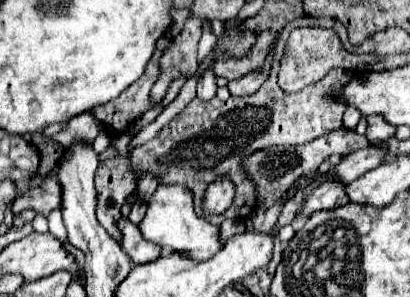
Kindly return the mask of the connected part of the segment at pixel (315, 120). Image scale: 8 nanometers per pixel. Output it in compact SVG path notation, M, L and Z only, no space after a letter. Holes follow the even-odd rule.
M299 17L285 25L281 39L275 49L273 57L273 73L269 81L253 95L247 97L229 97L227 101L221 101L217 97L209 101L193 99L179 115L175 115L149 143L135 147L131 151L131 169L135 171L137 179L143 173L151 173L161 185L183 185L193 193L193 201L197 203L195 213L199 215L199 203L203 197L205 187L217 179L219 175L229 173L231 179L237 185L235 201L229 207L225 215L219 217L207 217L209 223L221 225L227 219L247 219L251 211L257 209L257 187L251 181L247 169L243 167L243 159L253 155L259 149L283 145L293 147L301 143L309 143L323 133L329 133L333 129L341 127L345 105L335 99L335 95L353 79L353 73L347 69L333 69L325 79L321 79L317 85L311 85L309 89L303 89L299 93L285 93L277 85L277 73L284 52L284 42L287 42L289 34L295 27L303 25L319 25L319 27L339 27L345 25L337 19L329 17ZM271 121L271 123L269 123Z

